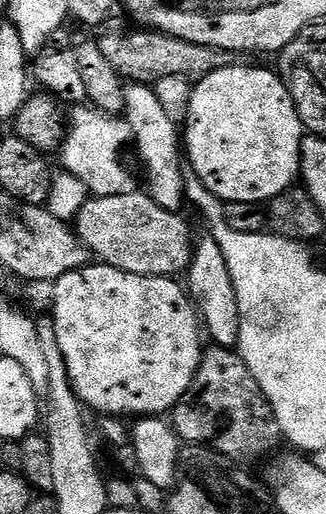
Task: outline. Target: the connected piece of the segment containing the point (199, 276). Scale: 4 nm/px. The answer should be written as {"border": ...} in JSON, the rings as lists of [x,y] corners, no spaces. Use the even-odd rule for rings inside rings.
{"border":[[[206,237],[194,244],[191,263],[185,272],[185,286],[195,304],[202,326],[211,334],[210,342],[217,347],[234,348],[239,341],[239,305],[237,289],[225,253],[214,237]]]}

